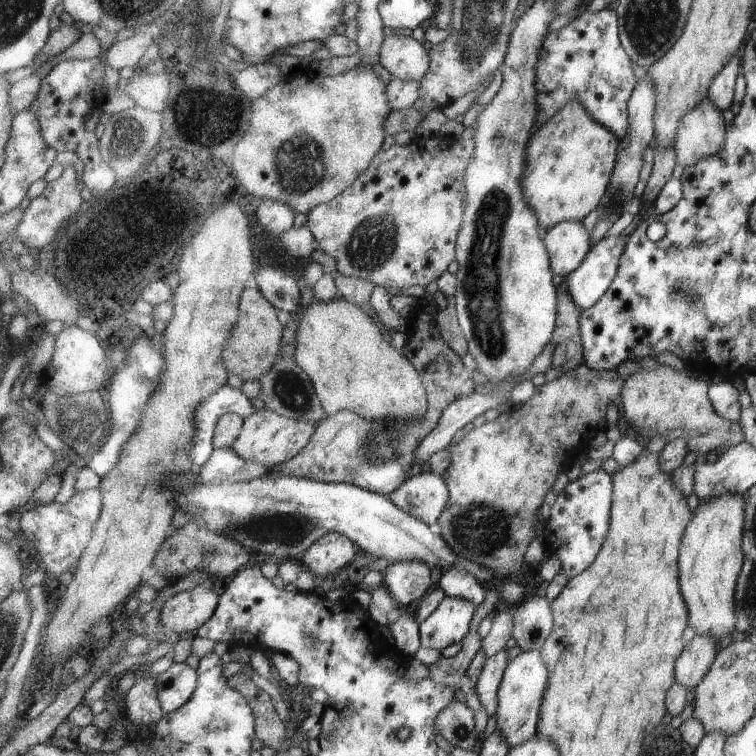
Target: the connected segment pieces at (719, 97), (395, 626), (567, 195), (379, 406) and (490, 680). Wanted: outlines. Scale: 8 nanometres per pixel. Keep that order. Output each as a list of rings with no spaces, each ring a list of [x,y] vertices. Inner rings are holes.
[[[735,55],[729,60],[729,64],[713,78],[713,84],[709,88],[708,97],[721,112],[729,110],[733,106],[733,100],[735,100],[735,82],[737,82],[737,78],[739,78],[741,73],[742,57]]]
[[[402,609],[399,618],[388,627],[397,650],[401,650],[401,654],[405,654],[405,658],[412,661],[422,647],[420,624],[416,617]]]
[[[578,100],[569,102],[532,134],[532,140],[525,148],[527,166],[521,184],[525,202],[535,210],[543,230],[561,222],[583,222],[587,214],[599,209],[612,181],[620,141]]]
[[[339,298],[335,302],[311,302],[307,308],[300,310],[296,331],[296,351],[294,359],[311,377],[313,388],[321,399],[327,416],[333,416],[340,410],[359,414],[371,422],[385,422],[385,418],[423,418],[429,412],[428,391],[419,370],[405,356],[403,350],[396,350],[382,338],[381,327],[373,322],[372,314],[353,304],[347,299]]]
[[[507,649],[495,654],[495,656],[491,656],[485,663],[479,680],[476,682],[477,694],[489,716],[493,716],[497,712],[499,706],[498,692],[509,662]]]

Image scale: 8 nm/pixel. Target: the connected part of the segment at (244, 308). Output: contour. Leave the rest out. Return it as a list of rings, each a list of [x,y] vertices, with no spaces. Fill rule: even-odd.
[[[252,284],[245,289],[240,298],[240,317],[231,330],[231,338],[224,350],[224,364],[232,376],[236,374],[243,382],[260,380],[273,370],[279,361],[283,324],[277,318],[277,308],[265,298],[261,289]]]

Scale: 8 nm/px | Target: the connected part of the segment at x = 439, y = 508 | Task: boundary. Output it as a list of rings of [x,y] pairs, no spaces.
[[[426,467],[389,497],[401,510],[429,525],[437,523],[448,508],[450,490],[442,476]]]

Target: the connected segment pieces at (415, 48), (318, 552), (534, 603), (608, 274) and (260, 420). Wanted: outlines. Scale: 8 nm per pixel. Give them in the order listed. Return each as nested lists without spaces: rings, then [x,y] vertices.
[[[391,34],[383,42],[380,64],[392,78],[421,83],[429,74],[431,58],[429,51],[411,35]]]
[[[329,533],[317,540],[299,561],[311,568],[311,572],[318,576],[320,581],[337,575],[343,567],[346,569],[359,553],[358,546],[347,536]]]
[[[537,595],[527,598],[514,611],[513,624],[512,637],[521,651],[541,651],[555,626],[552,600]]]
[[[609,236],[592,246],[582,266],[566,279],[567,290],[581,310],[593,308],[617,276],[627,238]]]
[[[267,408],[257,410],[253,416],[245,419],[241,434],[235,439],[231,448],[245,460],[252,460],[275,469],[277,465],[295,458],[311,442],[316,428],[317,425],[313,422],[287,418]]]

